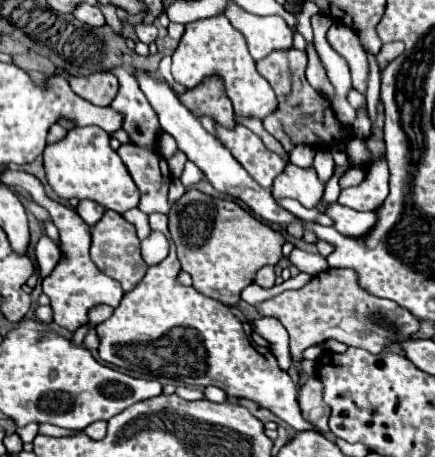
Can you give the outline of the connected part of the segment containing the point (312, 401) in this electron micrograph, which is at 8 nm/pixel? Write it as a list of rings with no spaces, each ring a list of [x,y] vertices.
[[[312,376],[306,382],[306,386],[300,388],[298,402],[300,402],[300,410],[302,410],[302,416],[306,418],[306,422],[310,422],[314,428],[318,428],[322,434],[326,434],[330,440],[334,440],[334,434],[330,434],[330,428],[328,428],[330,408],[322,400],[322,384],[316,376]]]

